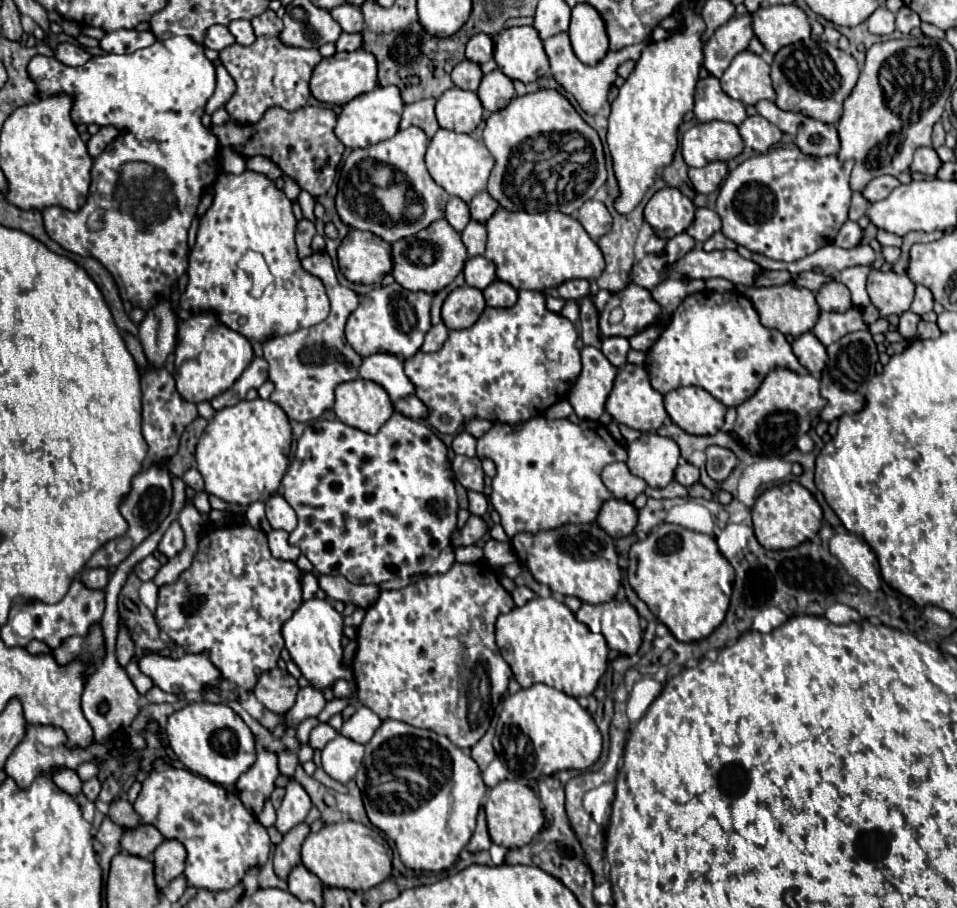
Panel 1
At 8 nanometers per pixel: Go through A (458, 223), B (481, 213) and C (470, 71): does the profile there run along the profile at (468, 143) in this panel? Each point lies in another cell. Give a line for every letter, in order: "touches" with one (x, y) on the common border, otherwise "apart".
A: touches (460, 198)
B: touches (475, 195)
C: apart

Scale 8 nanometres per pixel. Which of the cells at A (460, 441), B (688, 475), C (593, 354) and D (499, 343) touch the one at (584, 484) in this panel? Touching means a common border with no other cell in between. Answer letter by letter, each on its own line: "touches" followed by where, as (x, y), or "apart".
A: touches (476, 446)
B: apart
C: touches (589, 419)
D: touches (519, 422)

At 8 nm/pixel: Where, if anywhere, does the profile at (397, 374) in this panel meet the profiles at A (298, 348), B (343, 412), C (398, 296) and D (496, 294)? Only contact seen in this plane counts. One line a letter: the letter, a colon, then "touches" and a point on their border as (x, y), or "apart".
A: touches (359, 367)
B: touches (380, 386)
C: touches (385, 352)
D: apart

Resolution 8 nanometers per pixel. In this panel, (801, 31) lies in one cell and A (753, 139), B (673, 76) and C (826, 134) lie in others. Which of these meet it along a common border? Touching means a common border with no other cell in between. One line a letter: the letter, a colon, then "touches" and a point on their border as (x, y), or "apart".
A: apart
B: apart
C: apart

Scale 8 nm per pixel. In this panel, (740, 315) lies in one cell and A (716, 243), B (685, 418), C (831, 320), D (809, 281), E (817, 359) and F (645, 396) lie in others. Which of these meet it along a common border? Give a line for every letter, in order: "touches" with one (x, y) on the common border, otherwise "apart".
A: apart
B: touches (699, 387)
C: apart
D: apart
E: touches (797, 359)
F: touches (650, 381)

